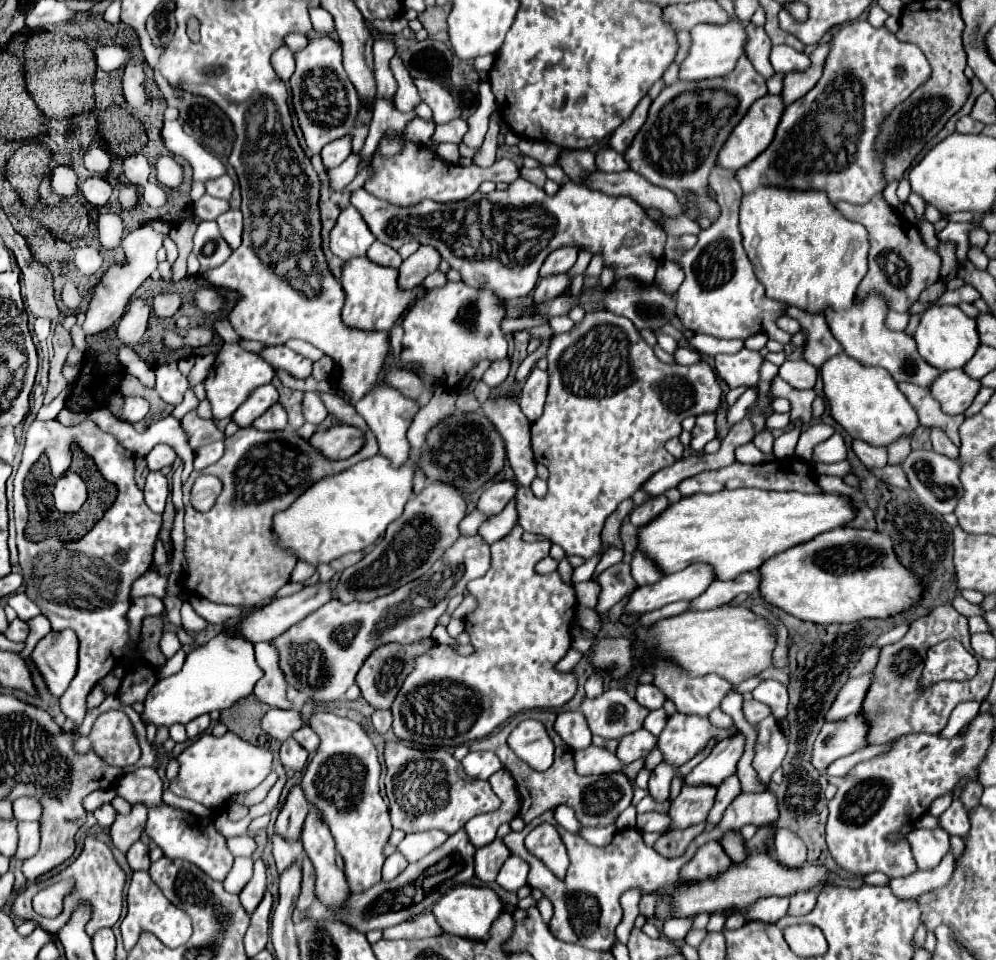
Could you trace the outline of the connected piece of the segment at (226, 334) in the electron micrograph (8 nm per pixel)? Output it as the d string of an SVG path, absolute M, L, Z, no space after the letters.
M221 318L215 323L215 331L225 341L240 341L239 336L237 336L235 330L227 318Z

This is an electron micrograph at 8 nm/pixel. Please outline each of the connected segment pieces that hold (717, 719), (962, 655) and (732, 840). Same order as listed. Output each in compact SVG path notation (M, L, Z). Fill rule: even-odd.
M720 708L713 710L709 714L708 719L714 726L720 728L735 728L735 725L733 724L733 720L731 719L731 717L723 713Z
M957 640L935 644L927 652L925 668L919 680L919 690L925 690L943 680L969 680L977 674L977 660Z
M737 832L725 834L725 840L721 840L721 846L727 850L727 854L729 854L729 858L731 858L733 862L741 862L741 860L745 860L745 856L747 856L745 842L743 842L741 836L737 836Z

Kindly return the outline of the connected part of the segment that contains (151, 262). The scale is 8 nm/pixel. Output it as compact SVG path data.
M139 228L129 232L123 240L121 240L121 248L125 250L127 260L123 264L113 264L105 270L101 282L93 288L91 294L91 302L87 308L87 318L83 322L83 330L85 334L99 334L103 330L107 330L109 326L113 326L125 312L125 306L131 298L131 294L139 288L139 284L143 284L147 278L151 276L151 272L157 268L157 250L163 244L163 236L153 232L151 228Z

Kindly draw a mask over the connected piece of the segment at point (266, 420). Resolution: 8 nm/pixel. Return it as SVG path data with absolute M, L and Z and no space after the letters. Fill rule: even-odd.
M281 404L277 406L271 406L261 418L257 418L257 422L251 424L253 428L261 430L261 432L281 432L281 430L287 430L289 424L287 424L287 414L285 410L281 408Z

